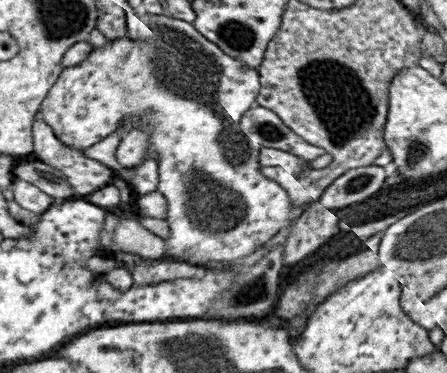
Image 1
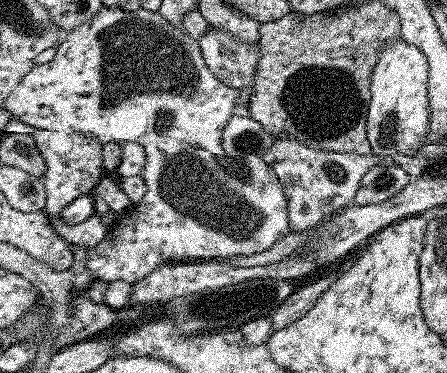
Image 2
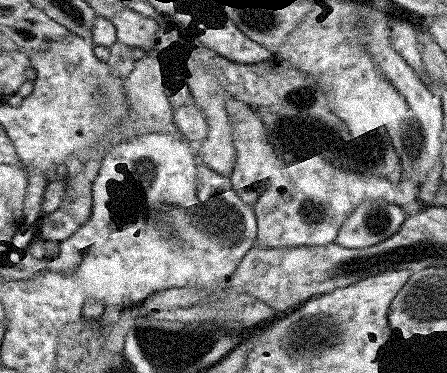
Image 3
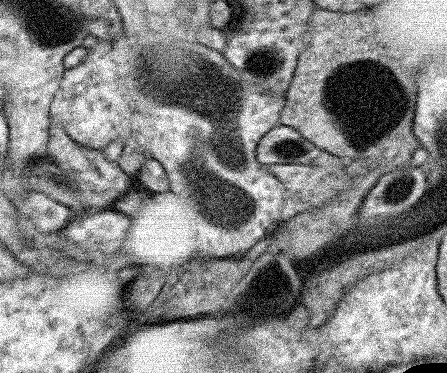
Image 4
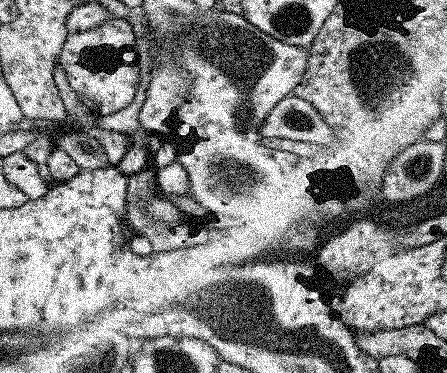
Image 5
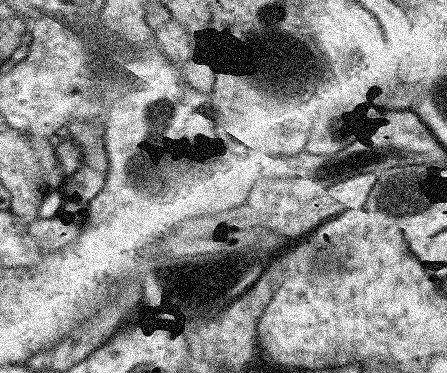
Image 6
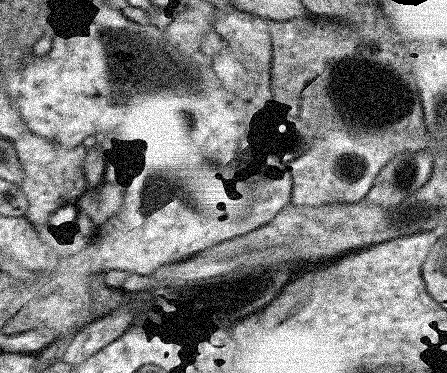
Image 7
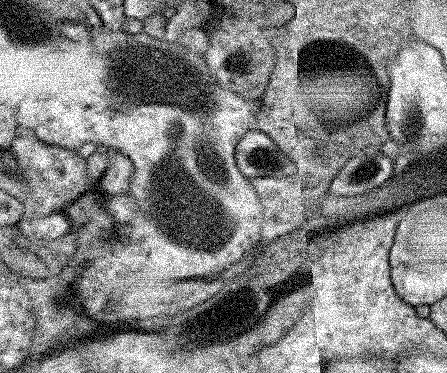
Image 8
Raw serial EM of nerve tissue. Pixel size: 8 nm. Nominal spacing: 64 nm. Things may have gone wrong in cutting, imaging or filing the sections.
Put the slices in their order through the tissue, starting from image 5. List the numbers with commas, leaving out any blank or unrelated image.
5, 1, 4, 8, 2, 7, 6, 3

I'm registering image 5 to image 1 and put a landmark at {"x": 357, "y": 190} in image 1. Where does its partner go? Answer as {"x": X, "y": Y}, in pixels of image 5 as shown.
{"x": 422, "y": 174}

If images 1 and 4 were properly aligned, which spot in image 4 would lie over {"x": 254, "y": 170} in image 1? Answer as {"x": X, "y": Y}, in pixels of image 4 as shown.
{"x": 252, "y": 168}

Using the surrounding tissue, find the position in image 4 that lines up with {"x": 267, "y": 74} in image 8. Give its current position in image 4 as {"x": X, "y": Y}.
{"x": 290, "y": 72}

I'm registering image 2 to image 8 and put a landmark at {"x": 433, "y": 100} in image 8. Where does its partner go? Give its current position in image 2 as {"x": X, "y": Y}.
{"x": 410, "y": 118}

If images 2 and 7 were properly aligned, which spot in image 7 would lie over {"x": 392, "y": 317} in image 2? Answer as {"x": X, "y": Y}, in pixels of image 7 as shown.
{"x": 401, "y": 300}

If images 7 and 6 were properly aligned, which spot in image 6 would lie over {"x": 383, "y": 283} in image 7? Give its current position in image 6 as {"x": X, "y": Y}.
{"x": 366, "y": 245}

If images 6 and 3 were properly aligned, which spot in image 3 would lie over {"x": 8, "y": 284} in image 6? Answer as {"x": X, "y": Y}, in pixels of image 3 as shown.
{"x": 17, "y": 297}

